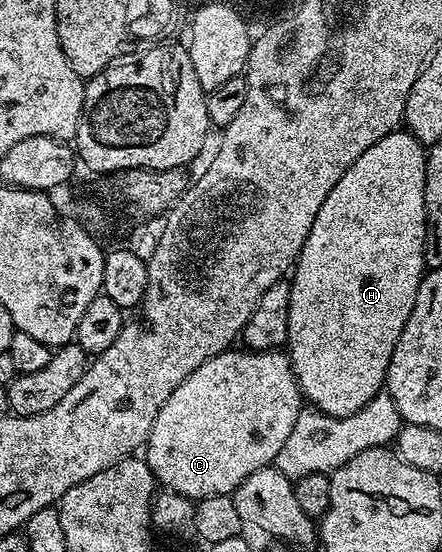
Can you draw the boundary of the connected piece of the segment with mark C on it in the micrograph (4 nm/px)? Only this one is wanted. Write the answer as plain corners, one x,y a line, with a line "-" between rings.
228,349
220,355
205,360
161,405
147,434
145,458
160,488
177,493
181,497
198,501
218,495
234,496
247,478
257,469
274,464
281,445
289,438
305,400
299,389
299,382
291,368
291,360
282,350
253,351

